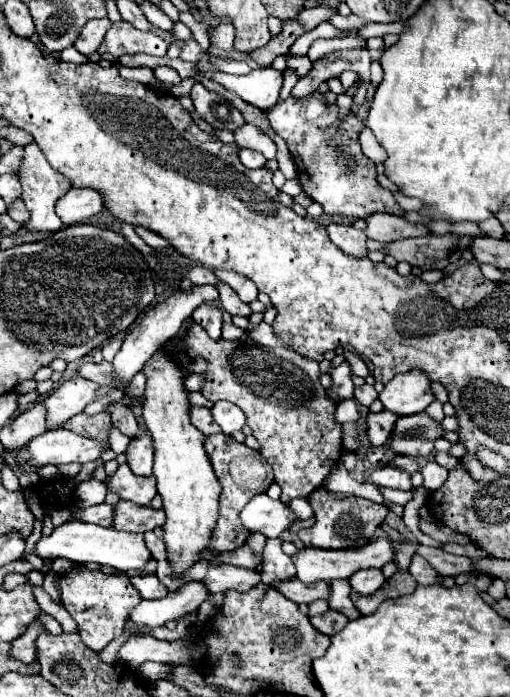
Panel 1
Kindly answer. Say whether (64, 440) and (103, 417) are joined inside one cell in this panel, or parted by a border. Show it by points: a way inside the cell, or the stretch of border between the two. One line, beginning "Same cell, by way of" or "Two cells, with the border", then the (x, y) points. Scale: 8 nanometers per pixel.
Two cells, with the border (61, 428), (71, 430), (73, 431), (73, 433), (78, 433), (82, 436), (87, 436), (96, 439), (100, 442), (108, 440)

